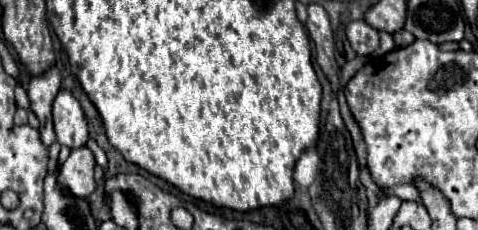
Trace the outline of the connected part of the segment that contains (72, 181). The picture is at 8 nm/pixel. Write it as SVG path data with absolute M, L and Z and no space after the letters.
M84 145L70 151L70 157L60 165L58 181L62 181L62 185L66 185L66 189L70 189L70 193L76 197L90 197L90 193L96 189L94 169L94 153Z

